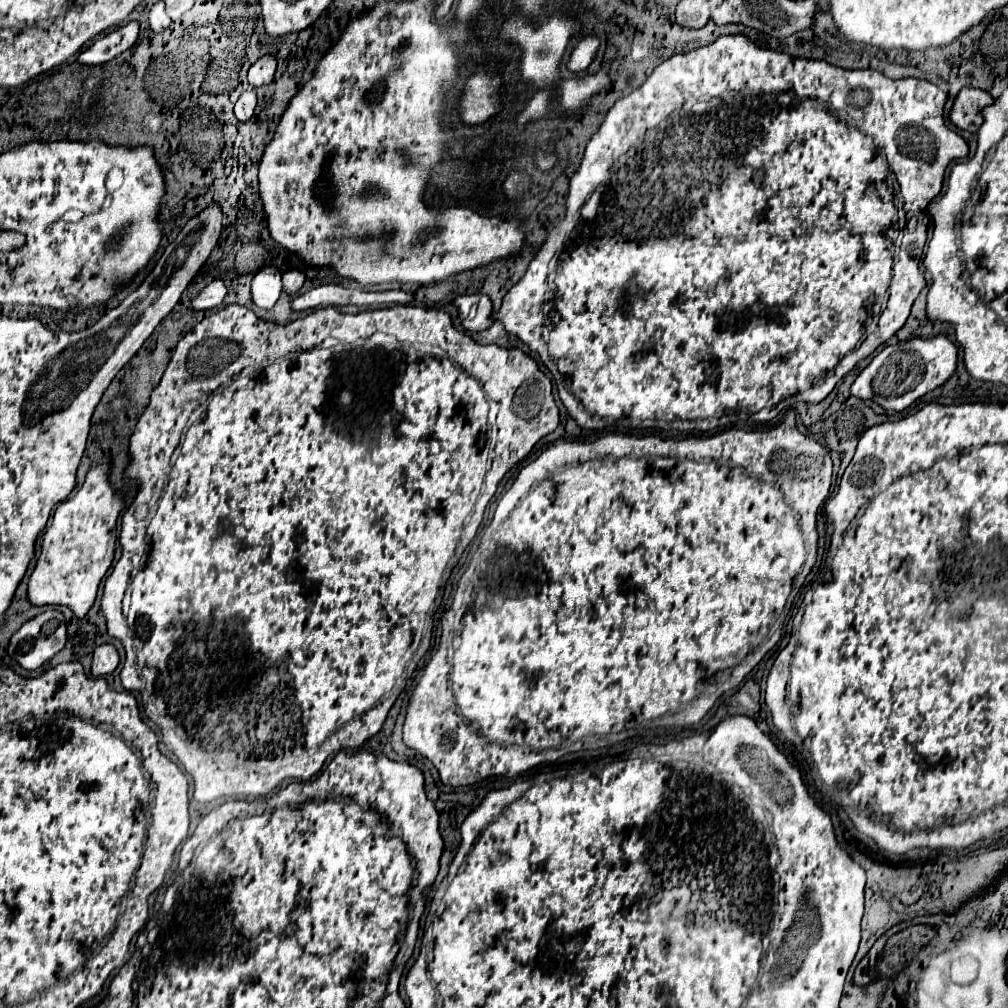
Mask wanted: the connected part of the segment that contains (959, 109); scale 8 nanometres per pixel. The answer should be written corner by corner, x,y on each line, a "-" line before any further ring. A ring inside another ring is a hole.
963,88
953,106
951,106
951,112
949,112
949,120
961,128
961,130
967,130
967,132
975,132
981,124
979,120
979,112
981,108
985,108
987,104
991,104
991,96
985,92
985,90
979,90
979,88

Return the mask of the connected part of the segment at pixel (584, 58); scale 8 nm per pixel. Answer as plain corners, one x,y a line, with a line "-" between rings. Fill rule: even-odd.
584,36
571,53
569,70
576,73
585,70
591,64
597,48
599,48
599,40
596,37

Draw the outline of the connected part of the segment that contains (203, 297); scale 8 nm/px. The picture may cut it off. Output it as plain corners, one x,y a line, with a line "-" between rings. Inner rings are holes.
211,282
195,300
193,300
193,308
195,310
211,310
223,304
227,296
227,286
225,282

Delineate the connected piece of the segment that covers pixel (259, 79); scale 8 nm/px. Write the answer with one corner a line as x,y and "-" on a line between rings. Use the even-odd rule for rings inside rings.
267,54
263,58
259,58
251,68
249,68
249,86
257,88
257,86
265,86
273,82
273,74
277,68
277,60
275,56

